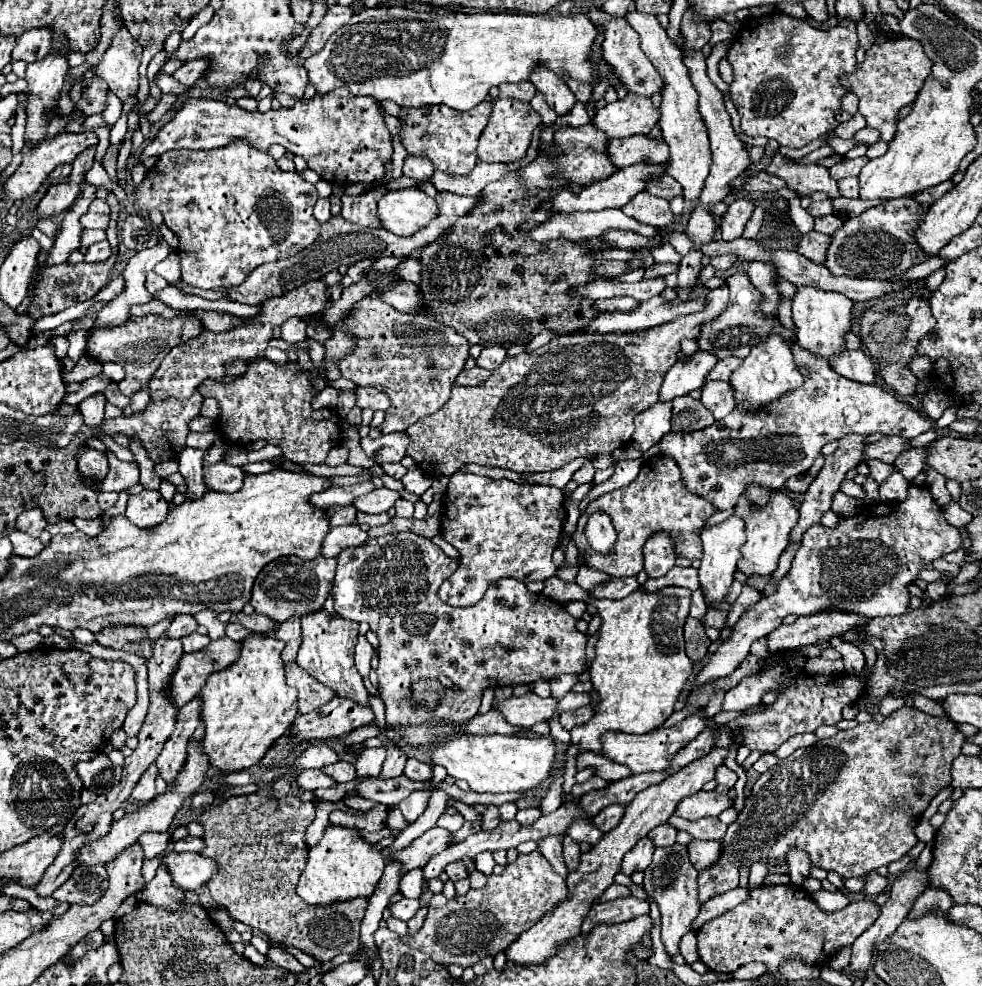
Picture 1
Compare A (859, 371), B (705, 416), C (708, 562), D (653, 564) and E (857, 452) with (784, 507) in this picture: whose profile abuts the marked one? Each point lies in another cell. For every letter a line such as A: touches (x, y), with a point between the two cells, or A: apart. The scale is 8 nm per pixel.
A: apart
B: apart
C: touches (745, 538)
D: apart
E: touches (794, 525)

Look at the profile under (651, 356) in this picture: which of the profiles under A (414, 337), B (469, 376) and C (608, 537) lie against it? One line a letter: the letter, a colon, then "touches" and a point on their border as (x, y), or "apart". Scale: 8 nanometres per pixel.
A: touches (432, 412)
B: touches (476, 384)
C: apart

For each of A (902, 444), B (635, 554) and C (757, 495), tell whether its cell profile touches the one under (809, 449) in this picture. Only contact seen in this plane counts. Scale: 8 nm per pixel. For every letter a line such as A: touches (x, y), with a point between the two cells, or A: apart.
A: touches (900, 435)
B: touches (684, 484)
C: touches (757, 484)

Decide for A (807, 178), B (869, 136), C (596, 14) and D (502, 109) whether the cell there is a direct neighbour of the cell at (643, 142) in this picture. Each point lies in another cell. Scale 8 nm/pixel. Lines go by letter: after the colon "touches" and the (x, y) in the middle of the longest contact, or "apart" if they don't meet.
A: apart
B: apart
C: apart
D: apart

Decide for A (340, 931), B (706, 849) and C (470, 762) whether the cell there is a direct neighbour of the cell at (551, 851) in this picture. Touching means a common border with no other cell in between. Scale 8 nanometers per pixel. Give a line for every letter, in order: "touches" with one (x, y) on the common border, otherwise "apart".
A: apart
B: apart
C: apart

